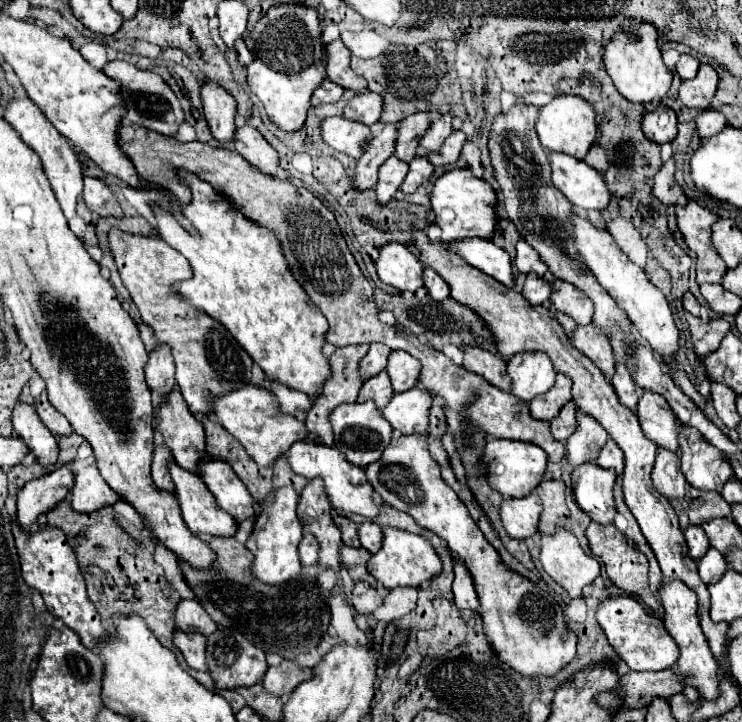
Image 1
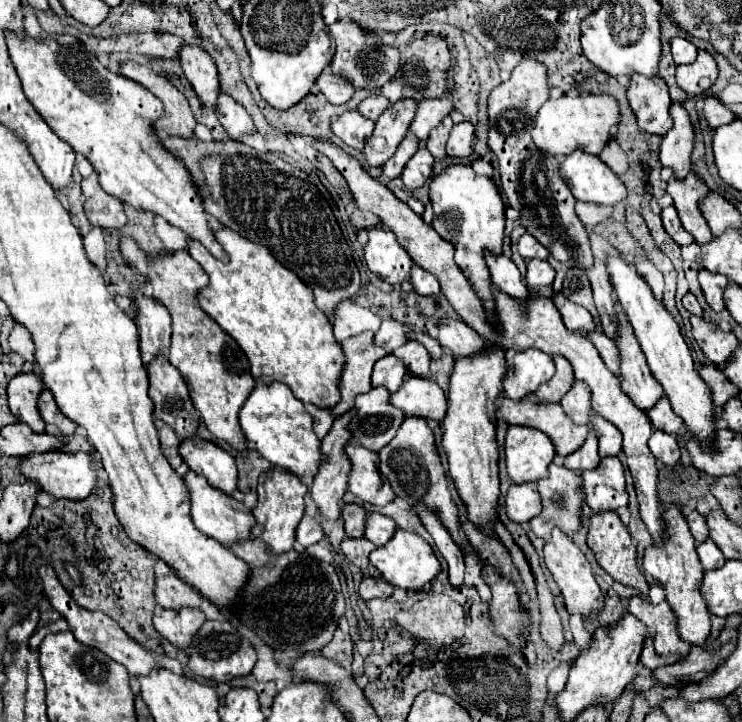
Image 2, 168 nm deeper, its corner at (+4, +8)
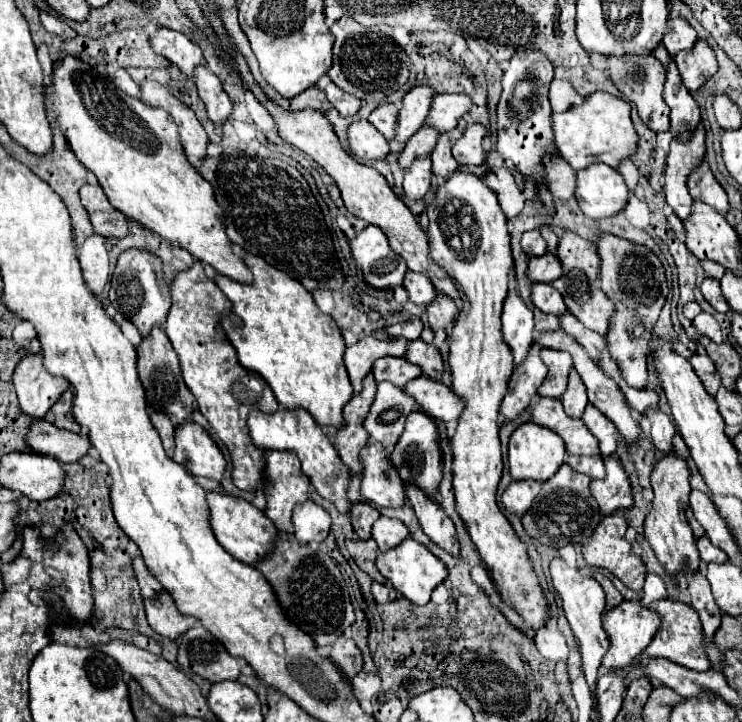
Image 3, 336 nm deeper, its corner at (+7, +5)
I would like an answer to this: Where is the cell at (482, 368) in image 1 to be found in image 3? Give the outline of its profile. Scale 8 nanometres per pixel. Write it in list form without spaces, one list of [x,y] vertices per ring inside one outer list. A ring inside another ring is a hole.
[[[437,293],[433,303],[427,305],[427,323],[433,331],[445,331],[449,335],[449,331],[453,329],[455,317],[457,317],[457,305],[451,297],[443,293]]]

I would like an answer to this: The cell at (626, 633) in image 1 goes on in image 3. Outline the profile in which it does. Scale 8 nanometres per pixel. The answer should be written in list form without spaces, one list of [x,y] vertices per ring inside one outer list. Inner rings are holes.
[[[661,599],[661,601],[651,603],[649,609],[655,609],[657,613],[661,613],[663,633],[657,633],[657,643],[649,643],[649,647],[645,649],[645,655],[661,655],[665,659],[669,657],[669,659],[675,659],[679,665],[685,665],[695,671],[711,669],[711,661],[705,653],[701,619],[699,619],[699,613],[691,605],[685,605],[685,603],[673,601],[673,599]]]

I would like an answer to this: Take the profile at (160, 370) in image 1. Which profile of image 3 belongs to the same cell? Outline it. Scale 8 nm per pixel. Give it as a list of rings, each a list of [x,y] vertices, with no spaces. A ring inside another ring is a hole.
[[[131,247],[121,251],[117,259],[117,267],[111,277],[111,291],[109,297],[115,297],[111,303],[117,311],[121,311],[125,317],[129,317],[141,335],[149,335],[153,325],[165,321],[169,307],[171,307],[171,295],[169,295],[169,283],[165,281],[163,273],[163,261],[149,253],[147,249]]]

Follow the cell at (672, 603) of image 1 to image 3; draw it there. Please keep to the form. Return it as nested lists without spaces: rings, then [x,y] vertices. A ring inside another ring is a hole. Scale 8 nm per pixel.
[[[675,449],[671,453],[667,453],[663,459],[659,459],[659,463],[655,463],[655,467],[651,471],[651,487],[653,487],[655,497],[651,501],[651,511],[645,519],[645,537],[647,537],[647,543],[653,547],[661,565],[675,579],[679,579],[683,575],[685,563],[689,563],[689,567],[697,569],[699,561],[701,561],[699,551],[695,547],[693,531],[685,517],[685,509],[689,507],[689,491],[691,491],[689,473],[691,471],[687,467],[687,461],[681,459]]]

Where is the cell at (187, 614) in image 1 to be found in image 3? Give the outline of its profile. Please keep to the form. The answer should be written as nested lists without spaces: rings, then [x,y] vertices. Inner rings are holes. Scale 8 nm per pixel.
[[[135,557],[135,559],[133,559],[133,571],[135,571],[135,577],[137,577],[137,581],[139,581],[141,595],[143,595],[145,599],[155,597],[157,591],[161,589],[161,585],[159,585],[159,581],[147,571],[147,567],[145,567],[145,563],[143,563],[141,557]]]

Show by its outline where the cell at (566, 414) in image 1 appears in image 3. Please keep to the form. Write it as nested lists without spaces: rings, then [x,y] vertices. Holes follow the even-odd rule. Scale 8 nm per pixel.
[[[575,369],[569,371],[569,385],[567,385],[567,391],[563,393],[561,401],[563,401],[565,413],[569,417],[579,419],[583,415],[583,409],[587,405],[587,391],[585,391],[585,385]]]

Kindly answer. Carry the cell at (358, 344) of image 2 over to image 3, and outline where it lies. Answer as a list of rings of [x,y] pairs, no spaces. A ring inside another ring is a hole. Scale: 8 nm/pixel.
[[[377,329],[355,345],[349,345],[345,351],[345,367],[355,393],[361,391],[361,381],[371,371],[377,359],[385,355],[403,357],[407,351],[407,343],[409,341],[403,337],[389,337],[385,329]]]

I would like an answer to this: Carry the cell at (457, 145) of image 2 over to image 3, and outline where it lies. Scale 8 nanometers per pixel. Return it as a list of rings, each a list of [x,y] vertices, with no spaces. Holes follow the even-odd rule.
[[[479,123],[469,125],[463,131],[463,137],[453,145],[453,157],[461,163],[461,165],[483,165],[487,155],[481,147],[481,141],[485,137],[487,129]]]

